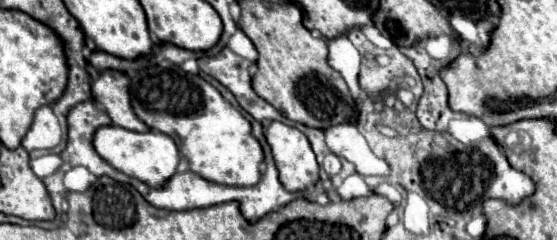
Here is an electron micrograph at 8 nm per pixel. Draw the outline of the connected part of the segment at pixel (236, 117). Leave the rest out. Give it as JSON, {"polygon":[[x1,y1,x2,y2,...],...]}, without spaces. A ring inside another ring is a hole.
{"polygon":[[152,66,132,78,130,96,136,116,152,130,160,130,170,136,180,148,184,160,190,164,192,172,204,176,206,180,216,180,218,184,256,184,256,180,260,180,260,164,264,160,264,150,260,142,252,136,250,122,230,102,226,102,222,94,204,78,186,74,180,66]]}

